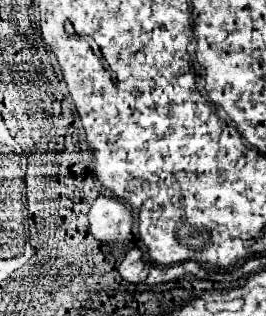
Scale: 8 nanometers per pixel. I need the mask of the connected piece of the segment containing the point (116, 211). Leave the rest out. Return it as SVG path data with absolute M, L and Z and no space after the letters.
M100 195L88 213L90 233L100 243L116 243L124 241L132 231L132 209L114 199Z

